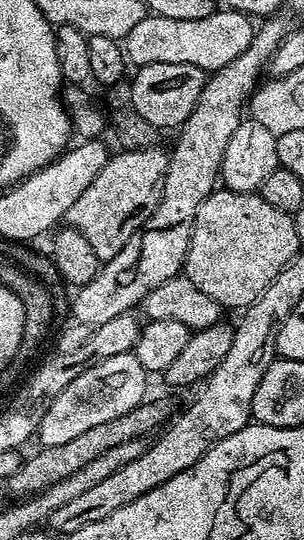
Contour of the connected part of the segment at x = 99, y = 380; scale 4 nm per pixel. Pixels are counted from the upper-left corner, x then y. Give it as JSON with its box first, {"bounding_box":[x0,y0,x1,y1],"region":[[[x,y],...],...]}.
{"bounding_box":[38,353,148,445],"region":[[[134,353],[109,356],[109,360],[101,360],[101,364],[89,367],[65,388],[65,392],[61,392],[61,396],[57,396],[57,400],[53,400],[53,404],[49,404],[39,425],[38,445],[66,444],[79,433],[122,416],[129,408],[137,408],[148,397],[147,378],[148,371],[135,359]]]}

